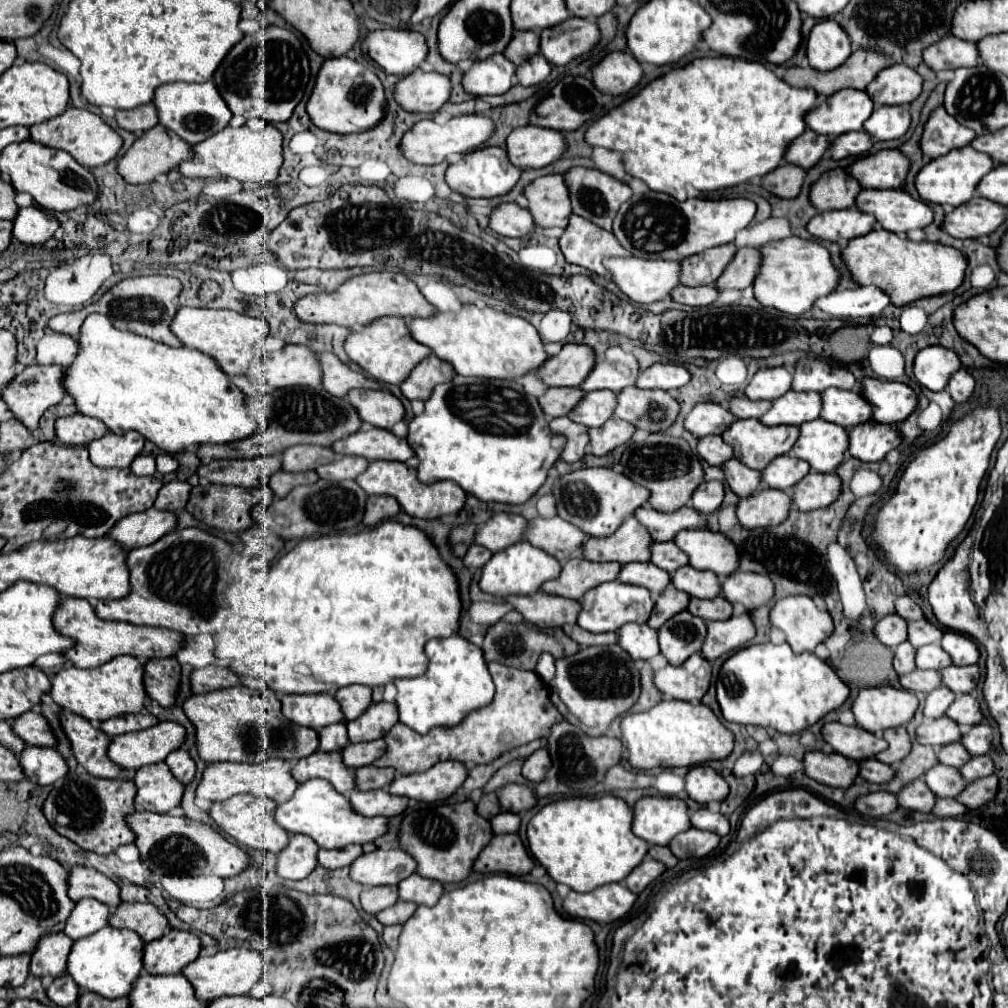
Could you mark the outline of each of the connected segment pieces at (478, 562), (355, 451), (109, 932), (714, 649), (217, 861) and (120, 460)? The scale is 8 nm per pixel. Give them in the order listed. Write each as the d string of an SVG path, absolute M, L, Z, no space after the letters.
M473 544L473 546L469 548L469 552L465 554L465 558L463 558L463 564L465 564L467 568L483 568L483 564L487 564L487 560L489 560L491 556L493 556L491 550Z
M363 426L359 432L335 442L331 446L339 456L363 456L367 460L397 460L407 462L415 452L407 444L405 438L395 436L389 430Z
M105 926L87 940L75 940L67 958L67 974L77 982L81 990L97 992L107 998L127 996L133 982L143 970L143 946L145 942L127 928Z
M749 614L731 616L729 620L723 620L723 622L711 622L707 624L707 630L709 634L701 654L709 662L717 660L727 652L735 652L743 648L747 642L755 638L755 624Z
M133 812L127 824L137 834L135 846L141 852L141 860L157 876L213 874L219 878L233 878L251 866L251 856L209 824L155 812Z
M107 432L103 438L93 440L87 448L91 462L99 468L129 468L141 454L143 444L145 440L137 432L127 432L127 436Z

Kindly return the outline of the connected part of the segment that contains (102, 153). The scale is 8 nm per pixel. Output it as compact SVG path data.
M67 106L63 114L51 118L51 120L33 124L29 128L29 136L33 142L69 152L85 168L95 168L95 166L107 164L109 160L113 160L119 154L119 150L123 146L121 136L113 128L109 128L97 114L93 114L89 110L79 110L75 106Z

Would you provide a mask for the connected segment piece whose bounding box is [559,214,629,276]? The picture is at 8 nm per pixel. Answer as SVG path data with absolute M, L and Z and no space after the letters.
M575 214L569 218L569 224L563 236L559 238L559 248L567 262L583 266L599 276L607 276L607 270L601 264L603 258L629 254L615 240L613 232L607 232L597 224L591 224L589 220L583 220Z

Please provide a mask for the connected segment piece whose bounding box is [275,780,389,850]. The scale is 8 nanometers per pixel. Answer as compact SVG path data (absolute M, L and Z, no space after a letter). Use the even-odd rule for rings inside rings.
M307 780L299 784L293 798L285 804L277 805L275 820L289 832L289 842L293 834L307 834L311 836L319 848L345 848L347 844L365 844L375 842L379 836L387 832L387 818L363 818L361 814L353 812L351 802L339 794L333 784L327 780Z

